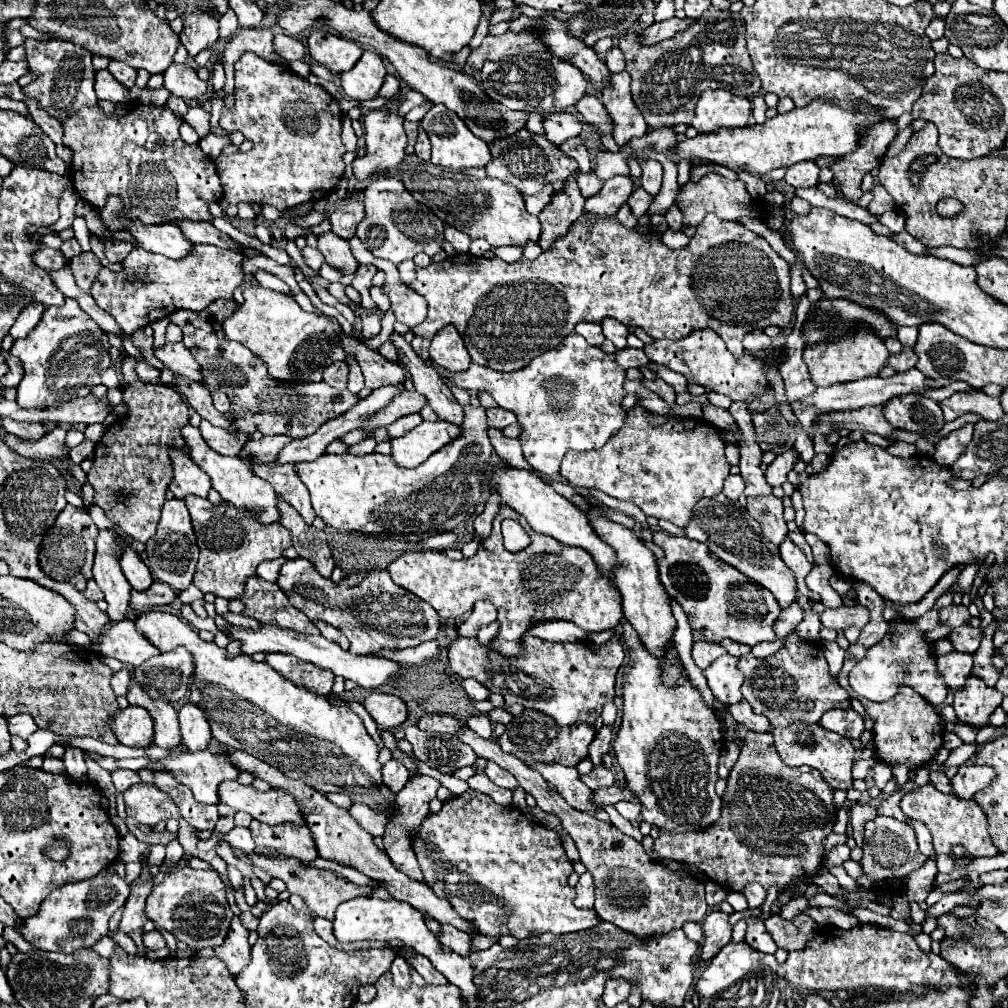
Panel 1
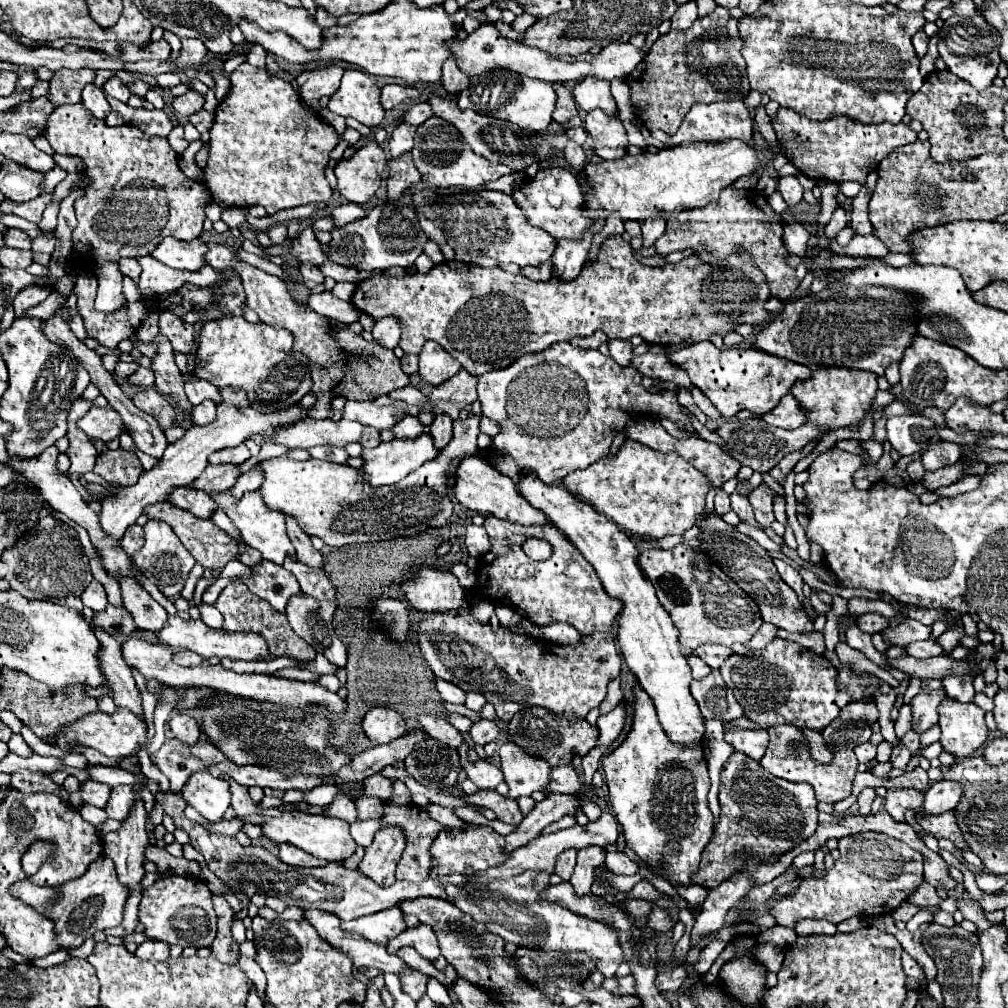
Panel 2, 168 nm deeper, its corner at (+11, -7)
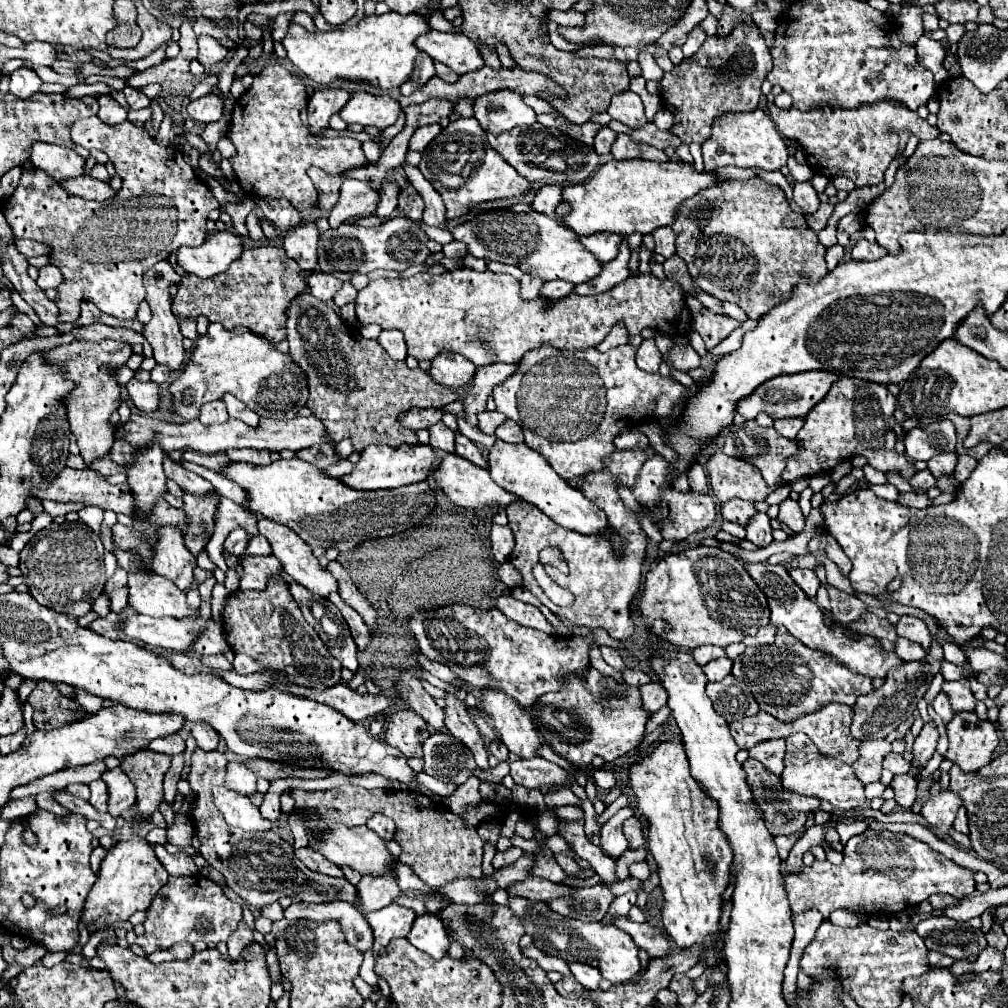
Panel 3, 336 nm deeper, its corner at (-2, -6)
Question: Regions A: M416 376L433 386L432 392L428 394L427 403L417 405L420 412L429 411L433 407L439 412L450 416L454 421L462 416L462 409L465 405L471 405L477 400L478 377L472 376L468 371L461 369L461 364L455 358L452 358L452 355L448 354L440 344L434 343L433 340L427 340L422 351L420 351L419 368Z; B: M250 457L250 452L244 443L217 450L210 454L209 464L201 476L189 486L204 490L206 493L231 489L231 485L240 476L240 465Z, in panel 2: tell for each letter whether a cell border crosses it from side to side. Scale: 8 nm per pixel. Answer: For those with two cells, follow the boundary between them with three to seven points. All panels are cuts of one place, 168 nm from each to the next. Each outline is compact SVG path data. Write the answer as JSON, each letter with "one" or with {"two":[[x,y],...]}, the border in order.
{"A":{"two":[[461,369],[448,379],[433,386]]},"B":{"two":[[209,463],[233,463],[239,465]]}}

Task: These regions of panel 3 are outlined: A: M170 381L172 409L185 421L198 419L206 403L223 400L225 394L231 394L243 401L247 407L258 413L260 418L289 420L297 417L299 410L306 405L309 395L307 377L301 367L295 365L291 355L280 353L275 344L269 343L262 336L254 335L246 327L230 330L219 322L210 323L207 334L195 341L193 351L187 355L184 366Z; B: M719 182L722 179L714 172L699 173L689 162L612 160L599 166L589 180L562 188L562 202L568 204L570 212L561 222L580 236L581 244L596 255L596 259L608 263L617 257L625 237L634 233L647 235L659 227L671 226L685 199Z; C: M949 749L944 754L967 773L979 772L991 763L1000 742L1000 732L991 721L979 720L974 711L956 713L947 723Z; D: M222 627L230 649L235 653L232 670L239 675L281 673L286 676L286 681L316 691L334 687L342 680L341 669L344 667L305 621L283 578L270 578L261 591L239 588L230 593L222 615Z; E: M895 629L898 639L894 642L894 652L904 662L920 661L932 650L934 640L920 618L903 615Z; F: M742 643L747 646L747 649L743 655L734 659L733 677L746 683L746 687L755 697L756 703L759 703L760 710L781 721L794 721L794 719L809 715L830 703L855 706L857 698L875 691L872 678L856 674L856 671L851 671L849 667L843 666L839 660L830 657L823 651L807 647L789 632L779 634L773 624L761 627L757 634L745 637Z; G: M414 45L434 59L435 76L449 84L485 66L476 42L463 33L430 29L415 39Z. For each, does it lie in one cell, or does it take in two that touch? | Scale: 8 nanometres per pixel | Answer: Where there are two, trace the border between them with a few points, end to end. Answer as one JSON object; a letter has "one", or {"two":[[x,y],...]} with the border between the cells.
{"A":"one","B":{"two":[[580,236],[594,232],[614,232],[624,237]]},"C":"one","D":"one","E":{"two":[[898,636],[913,640],[926,653]]},"F":{"two":[[777,632],[772,642],[747,646]]},"G":{"two":[[434,62],[442,62],[460,75]]}}

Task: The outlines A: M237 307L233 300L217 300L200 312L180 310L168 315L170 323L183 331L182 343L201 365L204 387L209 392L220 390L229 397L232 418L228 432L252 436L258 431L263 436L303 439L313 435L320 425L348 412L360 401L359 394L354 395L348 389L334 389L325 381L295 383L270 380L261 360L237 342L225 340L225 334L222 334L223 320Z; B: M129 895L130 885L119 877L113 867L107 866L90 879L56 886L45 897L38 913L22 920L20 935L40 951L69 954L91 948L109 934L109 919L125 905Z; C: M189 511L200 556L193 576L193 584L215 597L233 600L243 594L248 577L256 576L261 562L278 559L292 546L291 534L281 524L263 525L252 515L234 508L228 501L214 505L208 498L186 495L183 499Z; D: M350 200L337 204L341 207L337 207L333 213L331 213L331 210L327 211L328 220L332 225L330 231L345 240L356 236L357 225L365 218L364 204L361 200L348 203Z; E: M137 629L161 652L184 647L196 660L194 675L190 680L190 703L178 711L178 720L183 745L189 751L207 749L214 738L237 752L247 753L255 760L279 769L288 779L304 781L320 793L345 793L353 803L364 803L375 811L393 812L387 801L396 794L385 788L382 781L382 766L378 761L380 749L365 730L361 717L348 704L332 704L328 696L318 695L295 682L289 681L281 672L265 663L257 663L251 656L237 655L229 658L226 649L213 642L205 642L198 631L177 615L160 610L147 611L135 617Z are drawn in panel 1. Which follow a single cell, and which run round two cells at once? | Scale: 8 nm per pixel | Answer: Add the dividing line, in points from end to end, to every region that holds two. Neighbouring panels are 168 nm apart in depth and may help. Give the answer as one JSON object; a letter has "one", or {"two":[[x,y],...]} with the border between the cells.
{"A":"one","B":"one","C":"one","D":"one","E":{"two":[[190,703],[192,702],[204,714],[212,737]]}}

